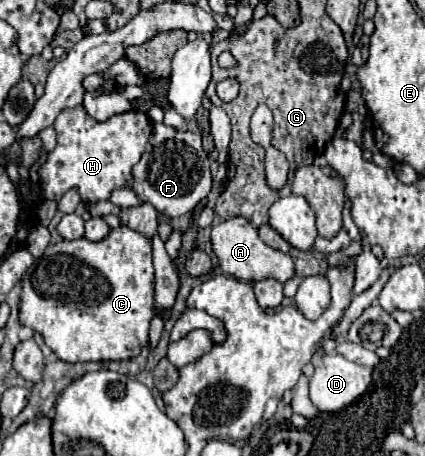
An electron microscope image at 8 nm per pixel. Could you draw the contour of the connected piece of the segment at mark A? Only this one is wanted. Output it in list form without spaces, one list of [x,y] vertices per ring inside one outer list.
[[[238,216],[238,218],[230,218],[230,220],[214,224],[212,234],[210,234],[210,242],[212,242],[214,254],[218,256],[222,272],[236,276],[238,280],[258,282],[258,280],[264,280],[264,278],[274,278],[278,282],[286,282],[288,278],[294,276],[292,258],[288,254],[280,252],[280,250],[266,246],[258,238],[258,230],[246,218]]]

